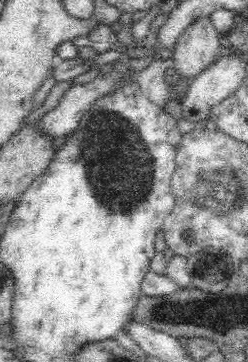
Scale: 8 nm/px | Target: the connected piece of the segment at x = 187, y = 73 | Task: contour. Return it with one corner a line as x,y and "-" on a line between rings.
199,16
190,23
178,37
173,50
173,67
178,71
184,81
190,81
206,70
211,63
221,57
219,49
223,44
221,33
216,30
213,16

